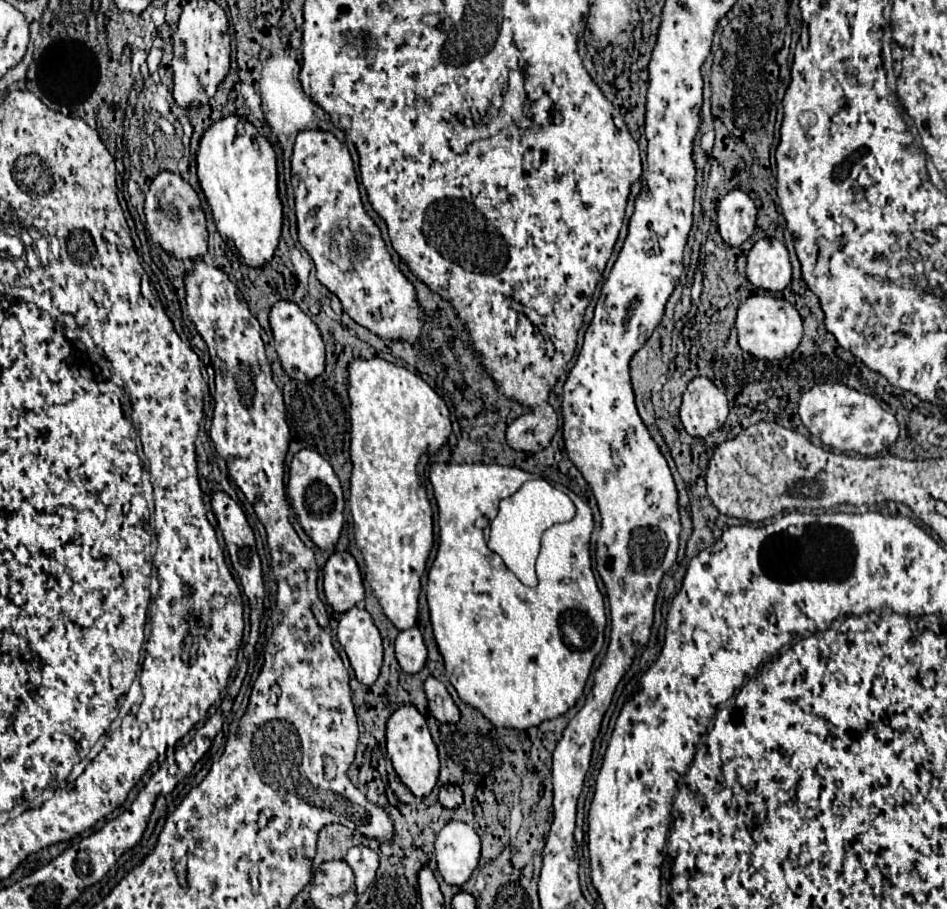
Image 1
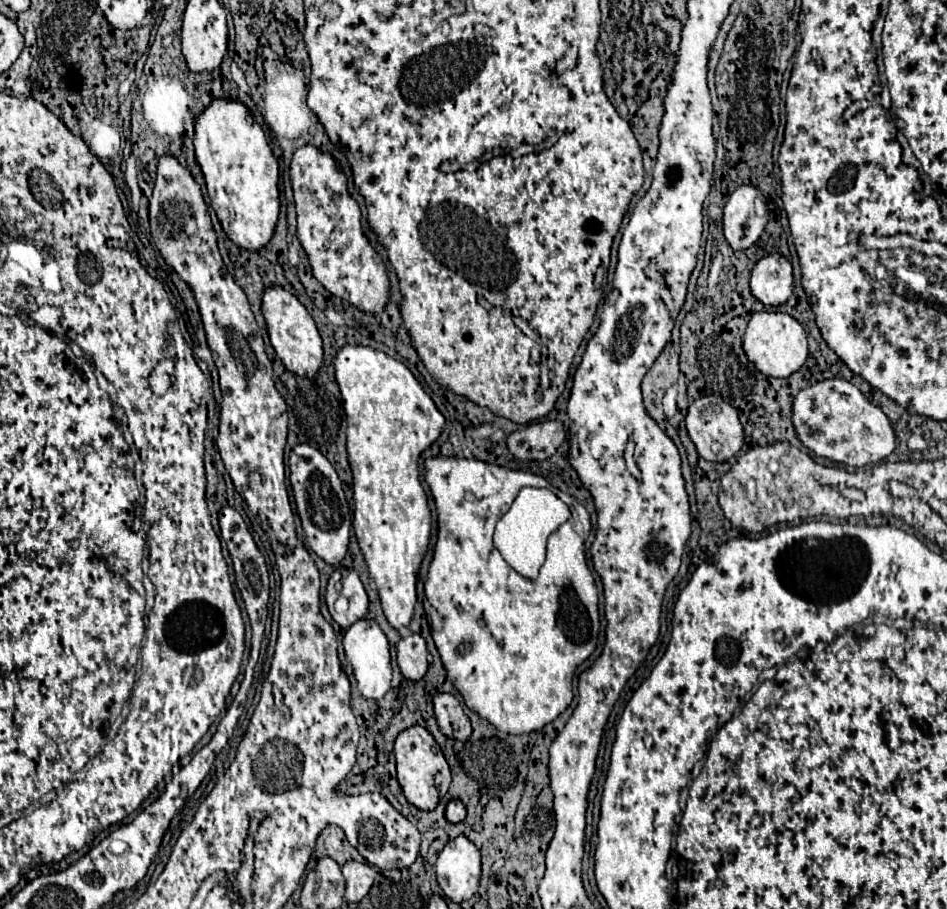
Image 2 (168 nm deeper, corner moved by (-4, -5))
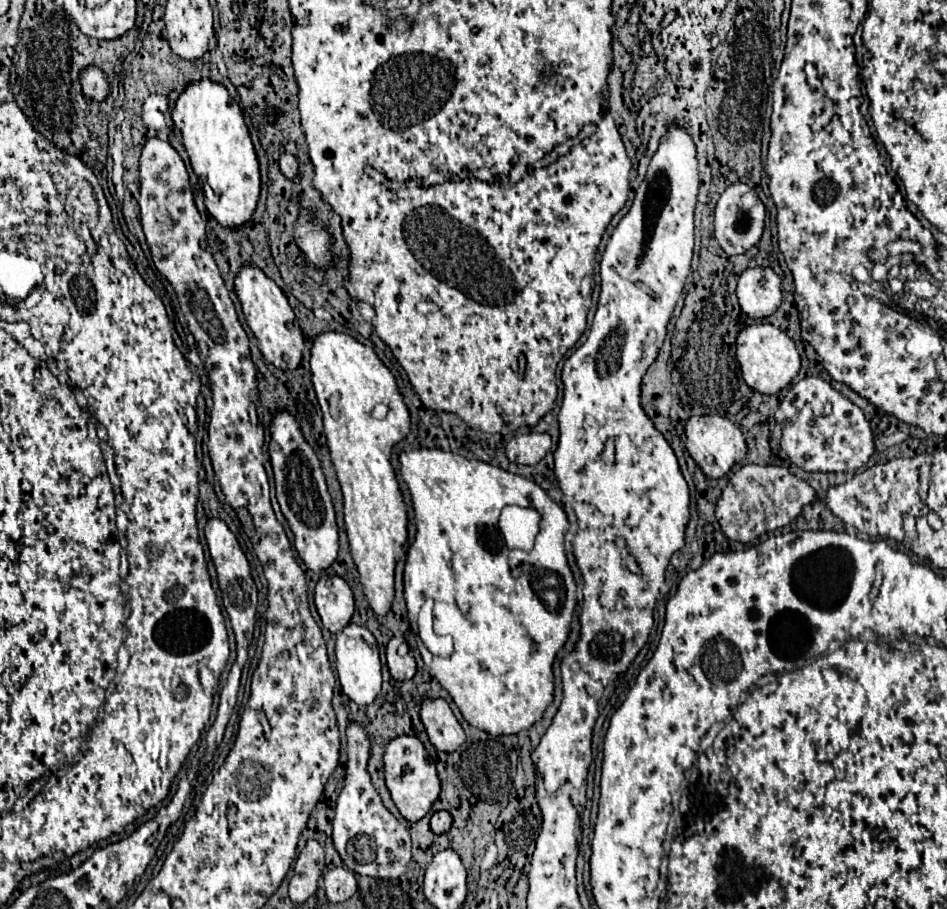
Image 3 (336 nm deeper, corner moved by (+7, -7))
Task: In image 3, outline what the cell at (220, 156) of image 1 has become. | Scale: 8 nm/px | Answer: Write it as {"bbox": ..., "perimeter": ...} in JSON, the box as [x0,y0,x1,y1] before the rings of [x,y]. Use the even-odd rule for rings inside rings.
{"bbox":[172,80,260,228],"perimeter":[[[200,80],[188,84],[180,94],[172,120],[182,130],[182,142],[190,158],[190,166],[198,176],[204,192],[204,204],[210,216],[224,228],[240,228],[248,224],[256,212],[260,198],[260,166],[250,140],[244,114],[236,100],[222,84]]]}

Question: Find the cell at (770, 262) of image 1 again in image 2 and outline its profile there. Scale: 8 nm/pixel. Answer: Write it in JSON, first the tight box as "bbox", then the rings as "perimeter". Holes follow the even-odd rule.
{"bbox":[751,254,793,306],"perimeter":[[[769,254],[751,270],[751,294],[765,306],[781,306],[793,294],[793,268],[787,258]]]}

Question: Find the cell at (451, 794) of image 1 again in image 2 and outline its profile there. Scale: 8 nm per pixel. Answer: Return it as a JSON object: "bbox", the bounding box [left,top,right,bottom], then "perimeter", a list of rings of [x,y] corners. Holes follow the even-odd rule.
{"bbox":[445,800,465,824],"perimeter":[[[451,800],[447,804],[447,808],[445,808],[445,818],[449,822],[453,822],[453,824],[463,822],[463,818],[465,818],[465,806],[463,806],[463,802],[461,800]]]}

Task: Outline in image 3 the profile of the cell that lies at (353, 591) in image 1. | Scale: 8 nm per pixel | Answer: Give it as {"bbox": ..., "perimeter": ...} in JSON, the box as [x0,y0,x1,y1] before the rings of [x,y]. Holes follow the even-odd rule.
{"bbox":[314,574,354,634],"perimeter":[[[324,574],[314,590],[314,602],[324,628],[332,634],[340,632],[354,614],[354,596],[350,586],[332,574]]]}

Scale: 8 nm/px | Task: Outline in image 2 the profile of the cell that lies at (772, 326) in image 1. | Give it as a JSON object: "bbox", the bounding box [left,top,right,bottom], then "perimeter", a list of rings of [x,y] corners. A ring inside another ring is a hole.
{"bbox":[743,312,809,378],"perimeter":[[[757,312],[751,316],[747,324],[747,330],[743,336],[743,350],[761,374],[771,376],[771,378],[787,378],[793,372],[797,372],[809,356],[807,332],[789,314]]]}

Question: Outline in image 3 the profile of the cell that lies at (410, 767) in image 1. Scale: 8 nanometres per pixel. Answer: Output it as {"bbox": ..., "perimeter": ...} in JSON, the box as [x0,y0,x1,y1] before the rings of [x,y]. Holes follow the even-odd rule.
{"bbox":[384,736,440,822],"perimeter":[[[398,736],[386,746],[384,776],[396,808],[410,822],[418,822],[420,818],[424,818],[440,794],[440,780],[436,774],[436,766],[430,762],[424,744],[416,736]]]}

